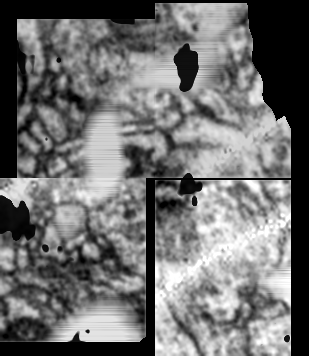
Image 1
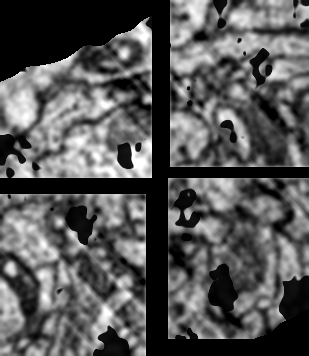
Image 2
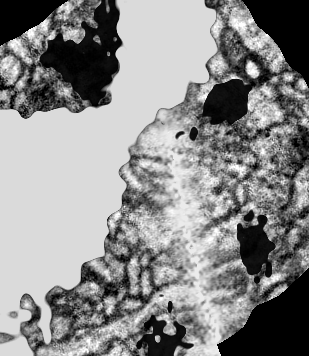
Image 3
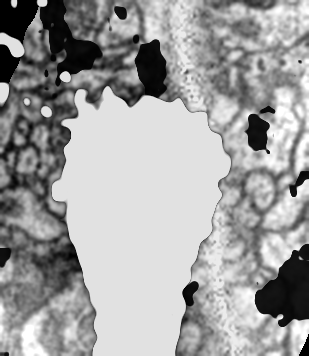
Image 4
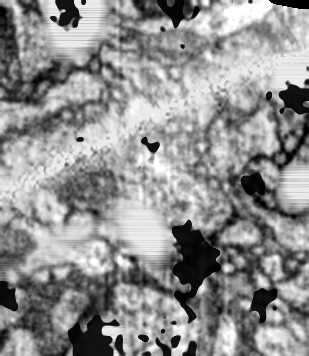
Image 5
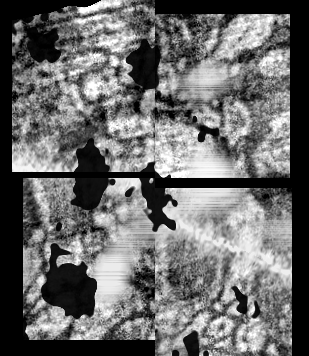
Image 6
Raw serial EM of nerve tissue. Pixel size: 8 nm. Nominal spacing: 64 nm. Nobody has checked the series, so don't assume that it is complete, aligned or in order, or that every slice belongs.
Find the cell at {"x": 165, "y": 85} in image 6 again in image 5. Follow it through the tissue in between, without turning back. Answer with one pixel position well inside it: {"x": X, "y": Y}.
{"x": 244, "y": 234}

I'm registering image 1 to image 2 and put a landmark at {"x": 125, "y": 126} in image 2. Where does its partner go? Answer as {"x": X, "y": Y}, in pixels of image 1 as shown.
{"x": 174, "y": 245}

